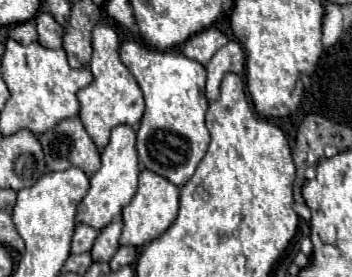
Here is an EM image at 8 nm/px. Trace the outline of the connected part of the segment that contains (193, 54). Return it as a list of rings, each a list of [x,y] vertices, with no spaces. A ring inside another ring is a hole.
[[[208,28],[208,30],[202,30],[202,32],[194,34],[192,38],[188,38],[186,44],[184,44],[184,48],[182,48],[182,52],[188,58],[192,58],[192,60],[200,62],[202,66],[206,66],[208,60],[214,56],[214,52],[218,48],[222,48],[226,42],[228,40],[226,40],[226,36],[220,30]]]

